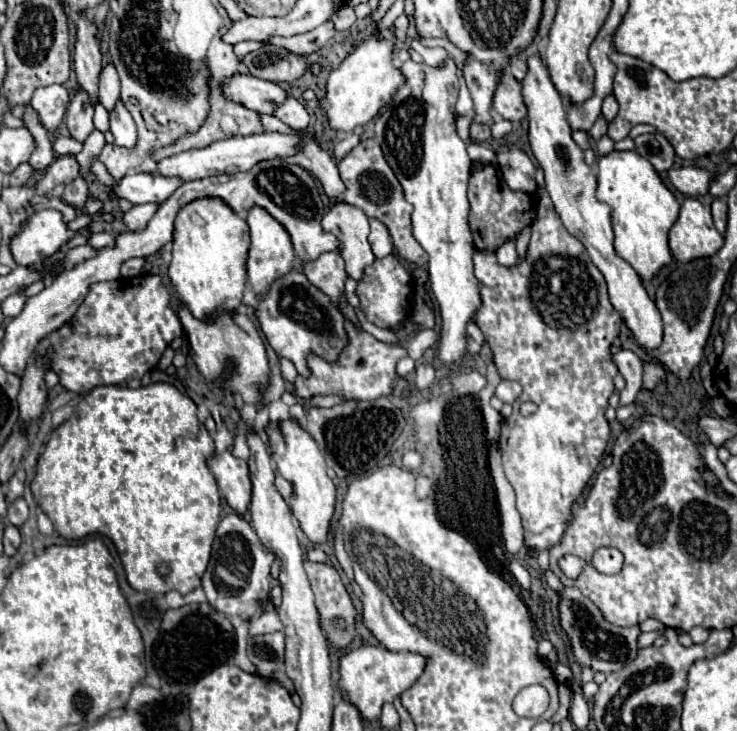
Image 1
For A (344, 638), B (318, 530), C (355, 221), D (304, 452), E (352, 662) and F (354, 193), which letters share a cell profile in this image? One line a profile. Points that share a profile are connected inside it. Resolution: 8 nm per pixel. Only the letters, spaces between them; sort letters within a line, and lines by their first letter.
A
B D
C
E
F

